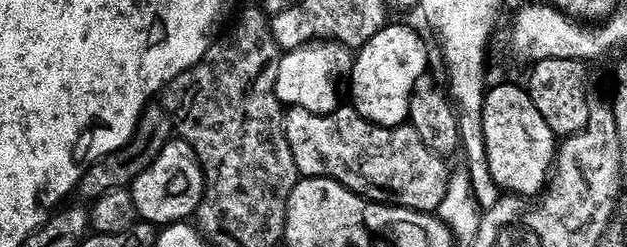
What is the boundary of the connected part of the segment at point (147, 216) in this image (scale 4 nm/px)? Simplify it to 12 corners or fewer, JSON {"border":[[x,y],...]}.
{"border":[[172,136],[129,185],[144,222],[190,219],[203,170]]}

